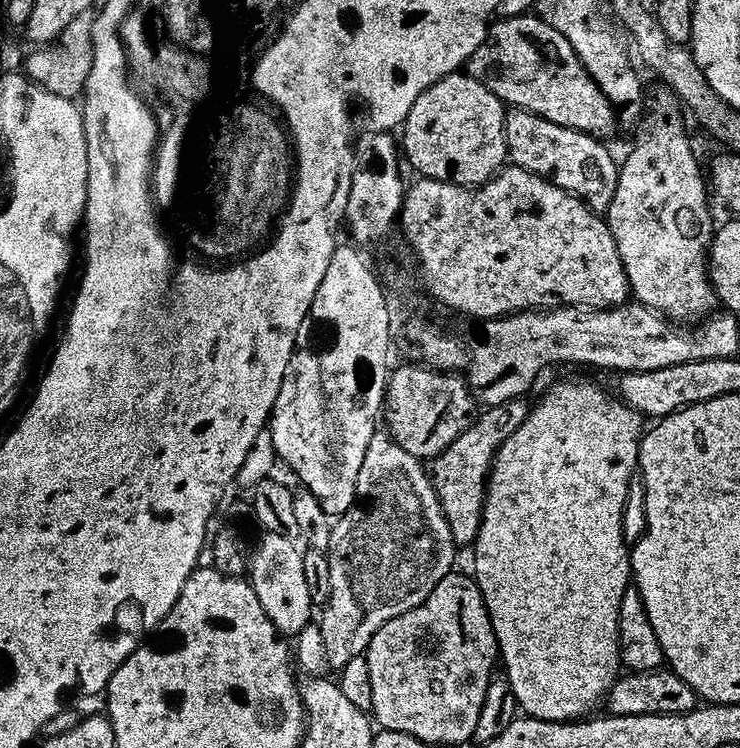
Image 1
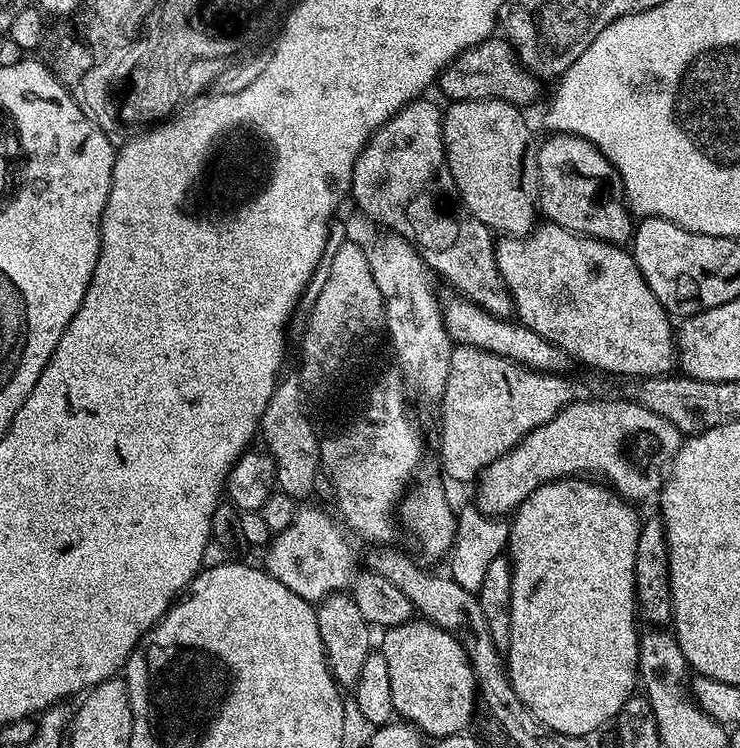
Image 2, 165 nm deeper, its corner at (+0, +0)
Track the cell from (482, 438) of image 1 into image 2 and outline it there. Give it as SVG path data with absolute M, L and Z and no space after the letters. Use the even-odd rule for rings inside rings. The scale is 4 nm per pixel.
M617 398L617 400L576 400L566 406L550 422L538 426L524 440L506 454L502 454L494 462L490 462L478 477L476 499L474 504L487 516L503 517L506 512L511 513L538 486L550 484L565 478L595 478L600 482L607 482L612 491L624 497L629 502L648 500L659 493L666 475L666 469L682 443L682 433L666 418L658 418L654 410L646 410L646 406L637 404L634 400Z

